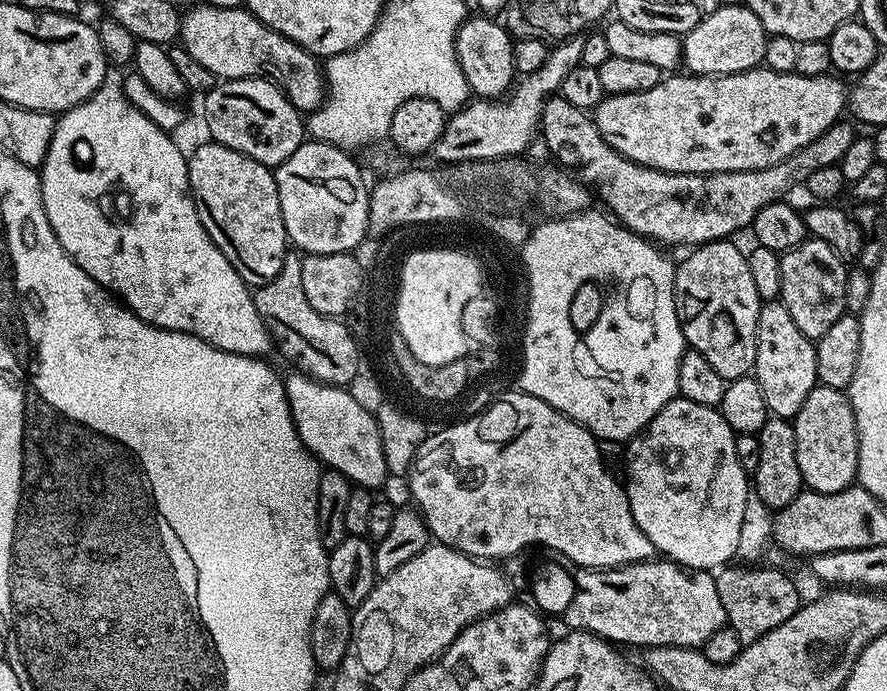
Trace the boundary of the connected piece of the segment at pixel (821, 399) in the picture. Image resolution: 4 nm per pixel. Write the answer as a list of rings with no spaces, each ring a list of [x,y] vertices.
[[[818,386],[808,395],[808,404],[813,407],[812,437],[805,444],[803,441],[799,449],[805,485],[813,492],[840,492],[843,488],[853,487],[860,467],[860,434],[849,393]]]

